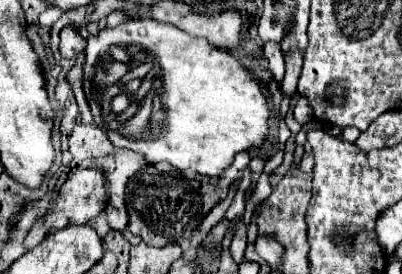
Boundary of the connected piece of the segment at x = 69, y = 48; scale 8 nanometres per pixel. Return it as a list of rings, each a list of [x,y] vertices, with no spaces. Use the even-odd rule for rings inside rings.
[[[71,24],[65,26],[59,36],[61,36],[61,42],[59,42],[61,56],[75,62],[79,58],[79,54],[85,50],[85,44],[87,44],[85,38],[81,38],[79,32],[77,32],[77,28],[71,26]]]

